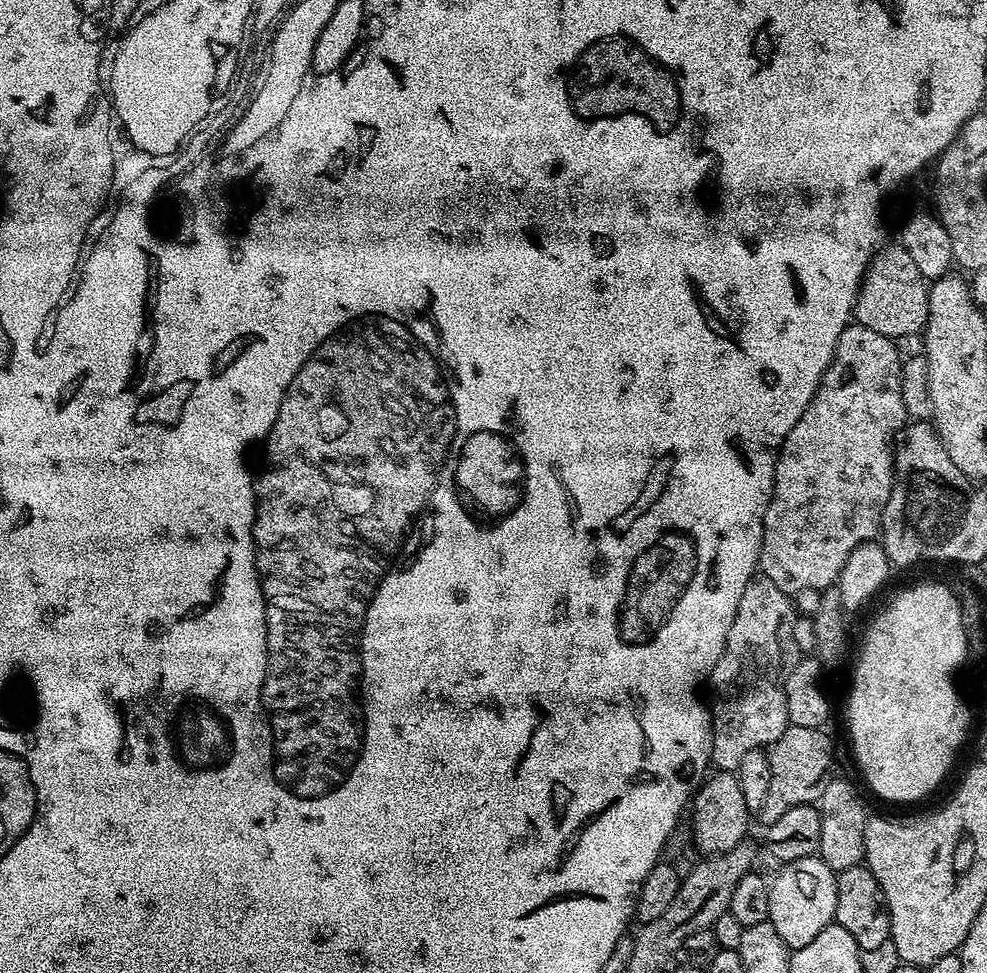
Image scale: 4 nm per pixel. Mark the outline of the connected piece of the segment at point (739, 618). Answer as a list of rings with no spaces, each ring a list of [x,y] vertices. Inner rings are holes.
[[[763,574],[757,575],[746,586],[746,590],[742,593],[742,602],[738,602],[738,614],[734,614],[734,626],[730,626],[730,634],[726,638],[726,646],[722,650],[722,658],[718,658],[718,662],[712,668],[710,673],[710,684],[712,680],[712,704],[710,700],[710,715],[712,718],[712,758],[711,763],[715,765],[719,771],[735,772],[736,767],[742,762],[745,754],[750,754],[750,750],[759,748],[767,749],[778,738],[782,738],[782,734],[789,726],[788,711],[786,710],[786,694],[784,693],[784,681],[788,678],[788,673],[792,671],[798,662],[798,649],[794,642],[794,622],[797,613],[794,611],[793,601],[790,599],[789,593],[778,590],[778,586],[774,586],[774,582],[770,582],[770,578],[766,578]]]

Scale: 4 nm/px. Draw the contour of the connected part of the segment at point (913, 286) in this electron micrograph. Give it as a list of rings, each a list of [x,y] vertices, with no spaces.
[[[899,244],[885,245],[869,264],[853,308],[855,321],[895,340],[919,335],[928,320],[928,284],[921,270]]]

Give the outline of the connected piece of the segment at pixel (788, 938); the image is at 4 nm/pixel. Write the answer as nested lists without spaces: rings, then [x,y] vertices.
[[[819,855],[787,861],[781,868],[784,869],[776,877],[771,877],[768,885],[772,905],[768,911],[767,923],[778,930],[782,942],[786,942],[790,950],[795,950],[806,946],[811,939],[822,934],[828,924],[835,921],[838,902],[836,873],[820,860]]]

